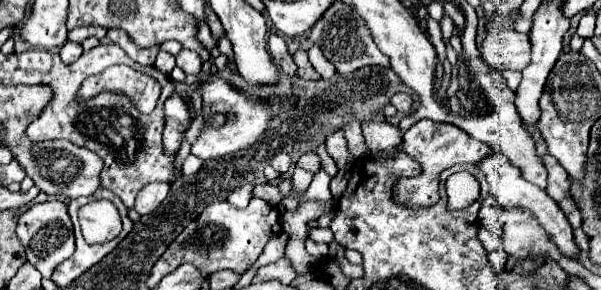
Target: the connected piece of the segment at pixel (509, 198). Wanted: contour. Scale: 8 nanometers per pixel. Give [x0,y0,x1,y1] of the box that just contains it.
[479,152,579,260]

